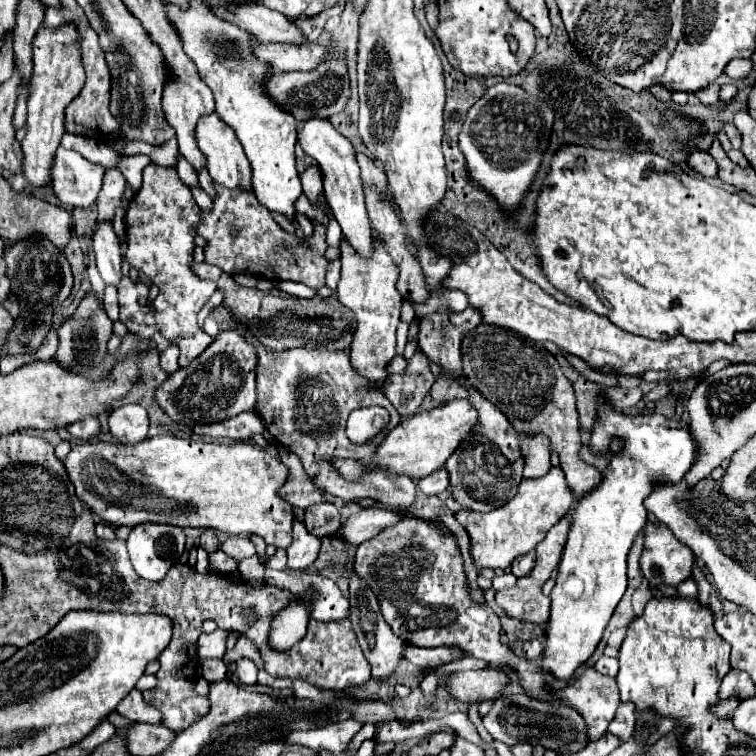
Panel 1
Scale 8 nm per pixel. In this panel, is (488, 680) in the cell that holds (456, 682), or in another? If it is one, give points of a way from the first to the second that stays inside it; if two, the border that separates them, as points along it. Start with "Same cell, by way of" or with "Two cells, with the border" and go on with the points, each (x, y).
Same cell, by way of (472, 682)

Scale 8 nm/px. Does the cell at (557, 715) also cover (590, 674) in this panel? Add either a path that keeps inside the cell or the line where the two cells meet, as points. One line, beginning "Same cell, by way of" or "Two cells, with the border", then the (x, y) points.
Two cells, with the border (555, 703), (573, 708), (585, 719), (587, 744)

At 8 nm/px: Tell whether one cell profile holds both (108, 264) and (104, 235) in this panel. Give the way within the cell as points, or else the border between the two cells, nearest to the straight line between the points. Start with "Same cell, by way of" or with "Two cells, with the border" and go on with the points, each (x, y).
Same cell, by way of (107, 264), (108, 243)

